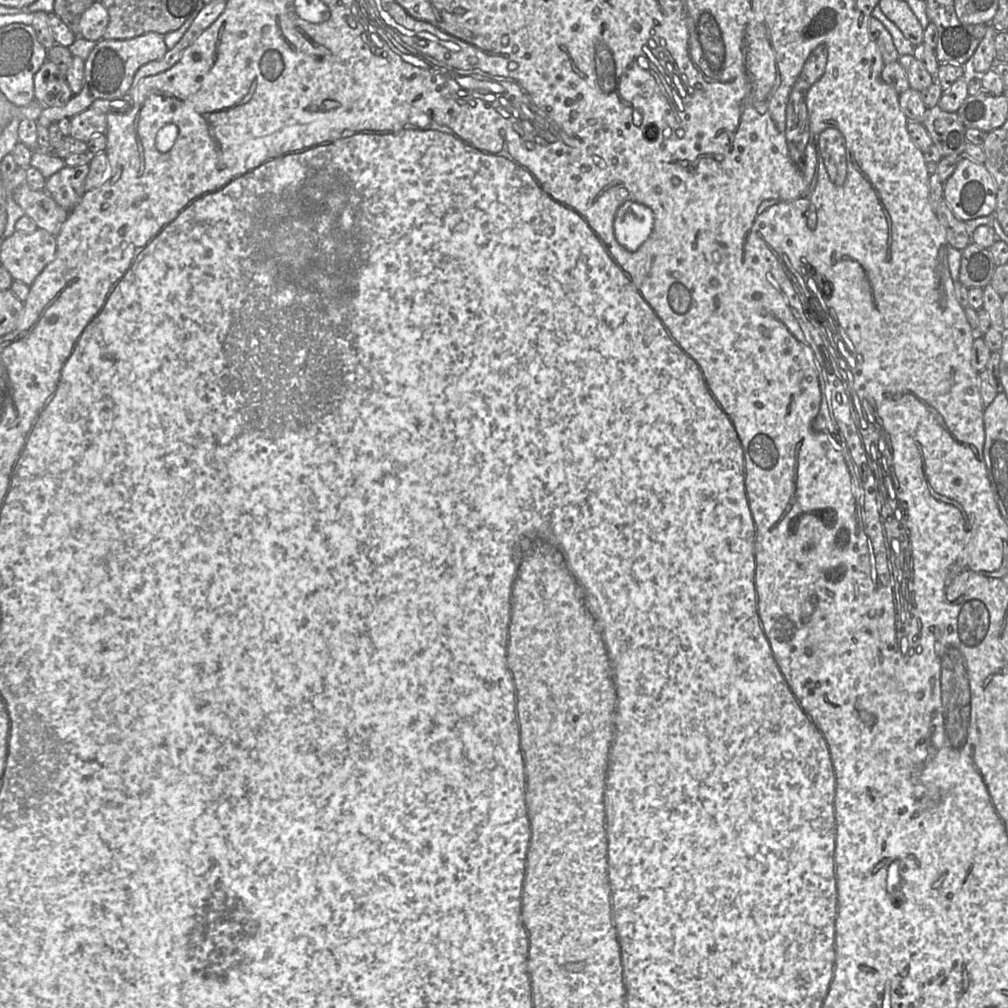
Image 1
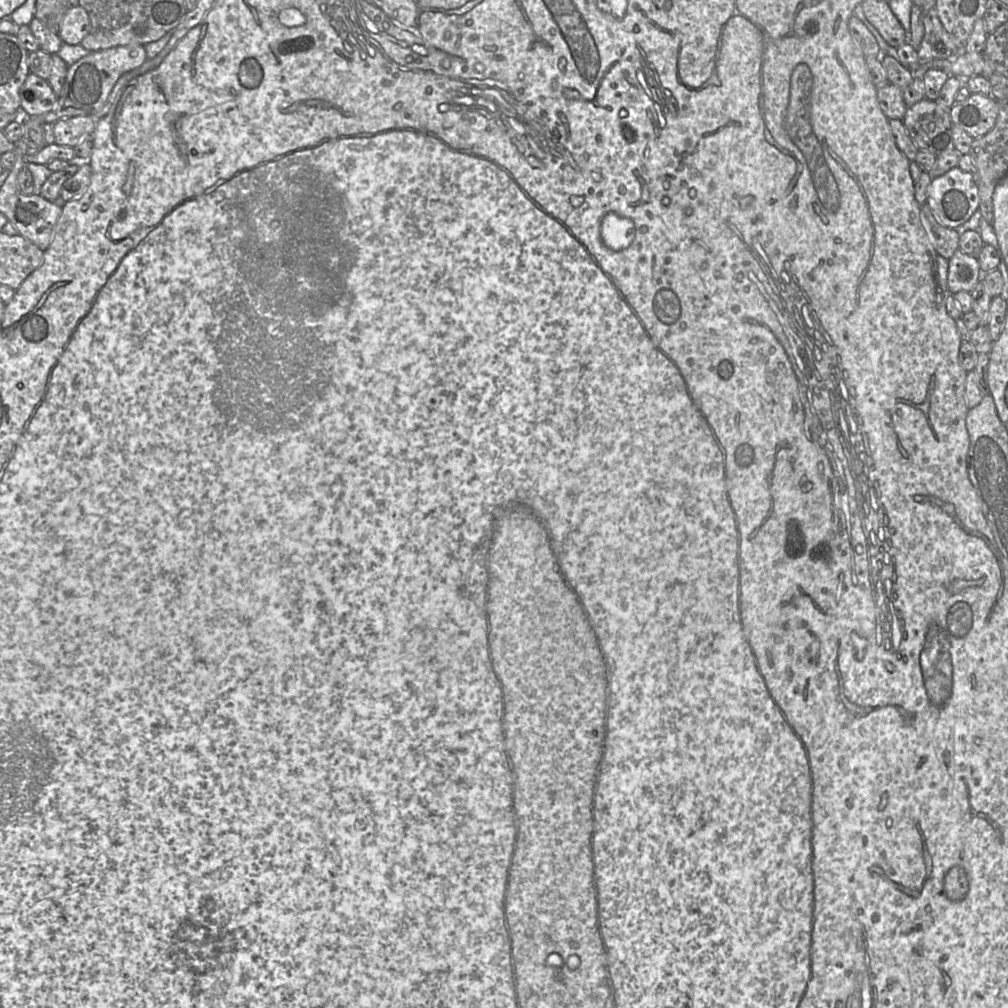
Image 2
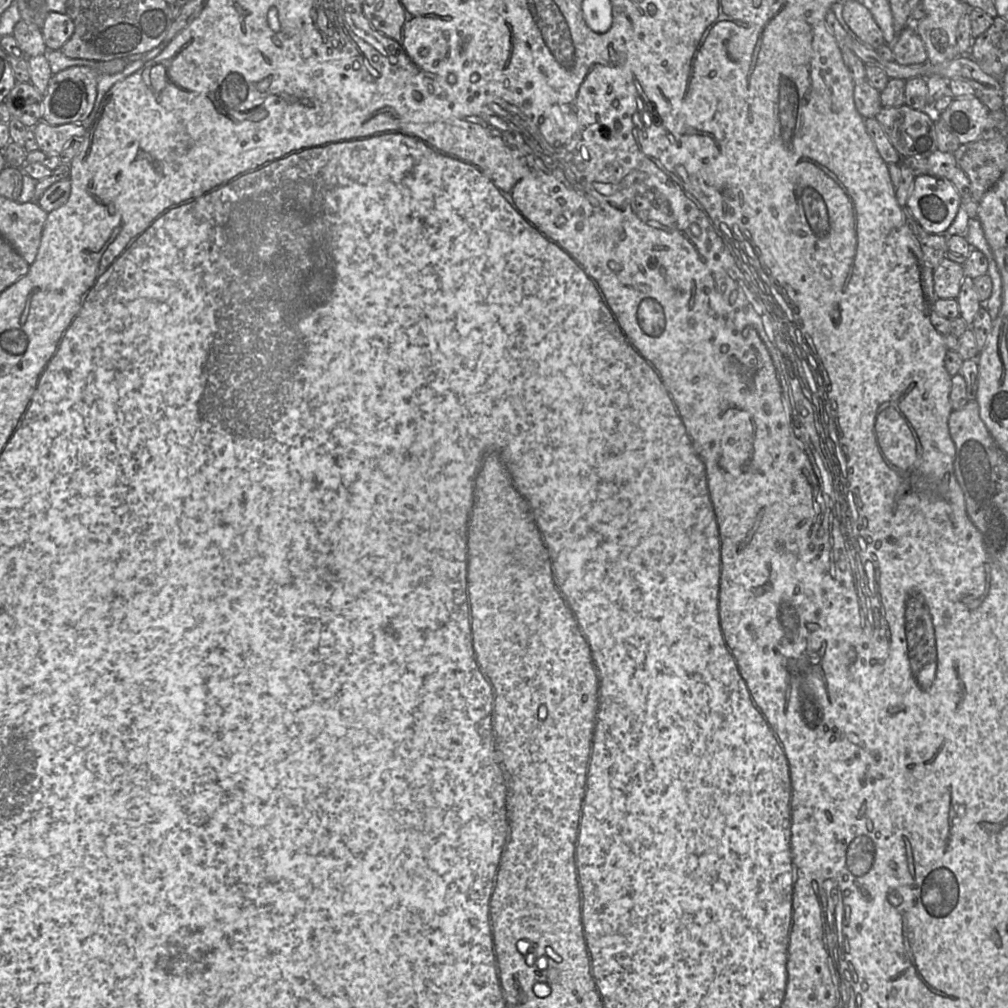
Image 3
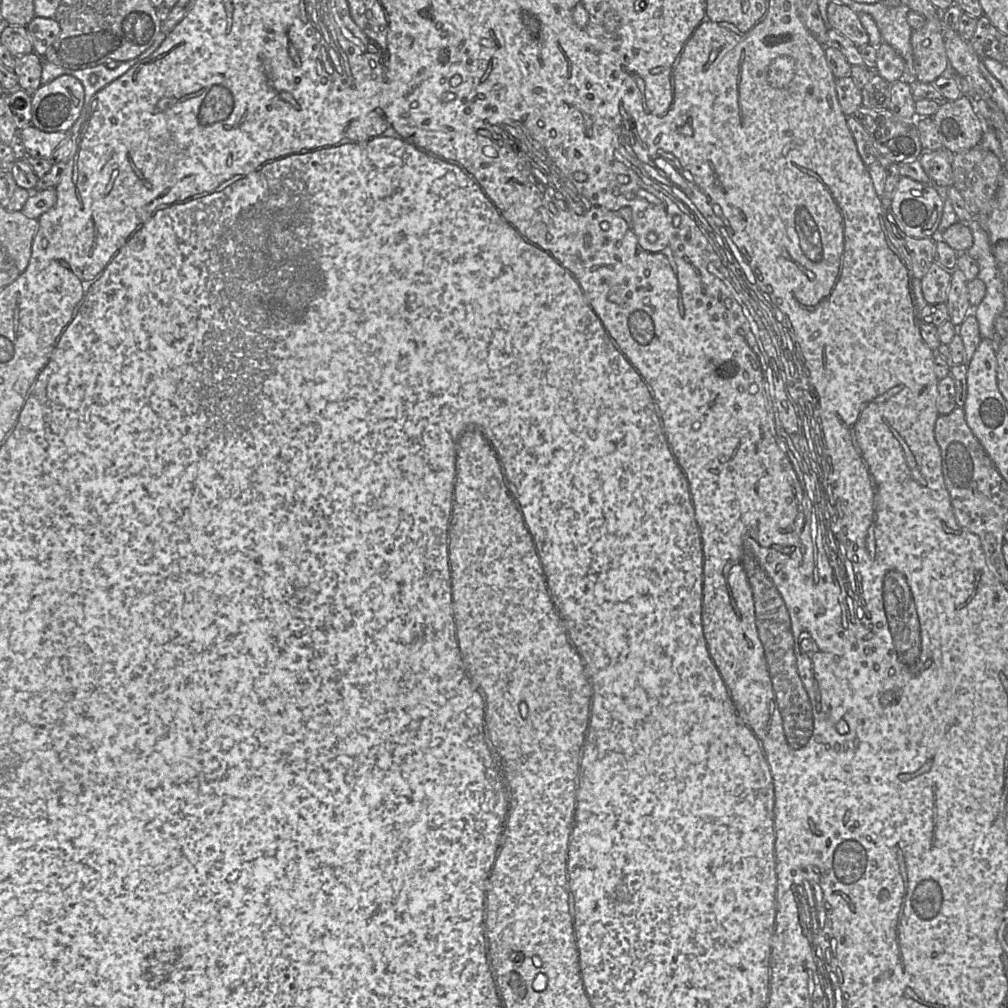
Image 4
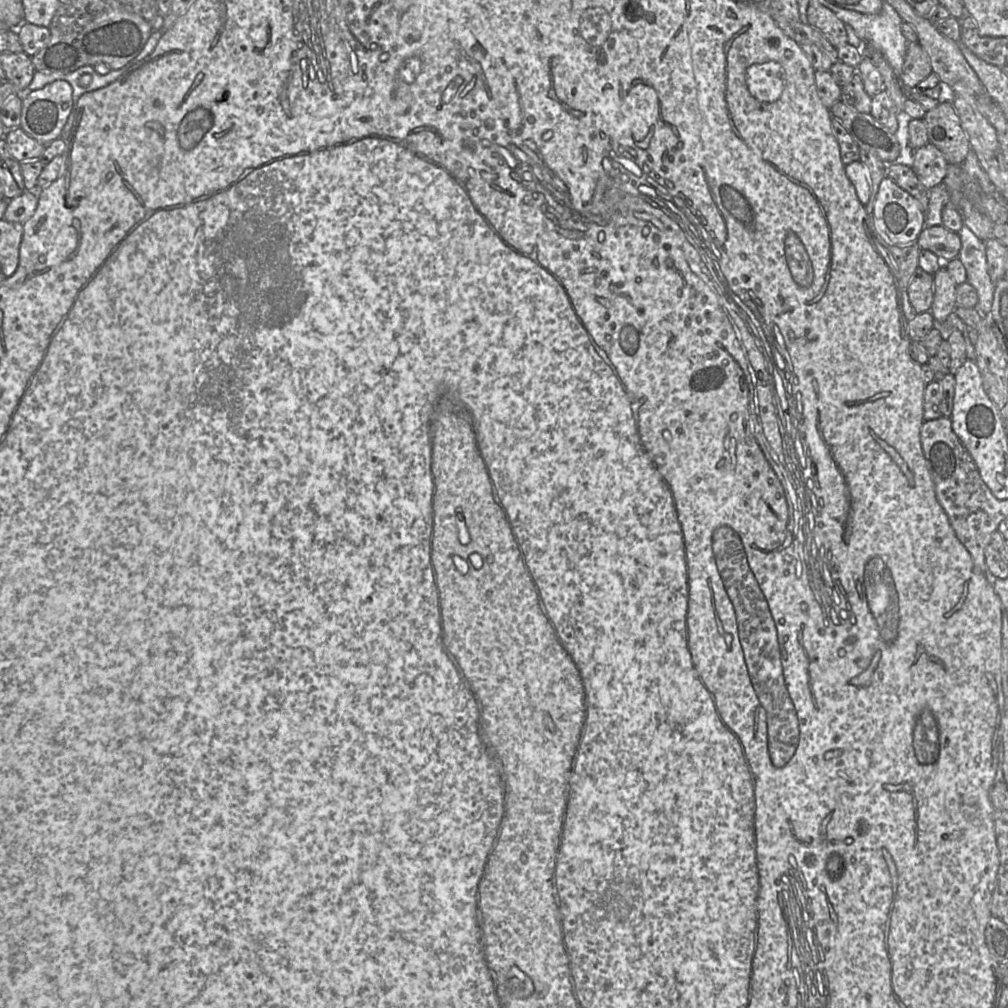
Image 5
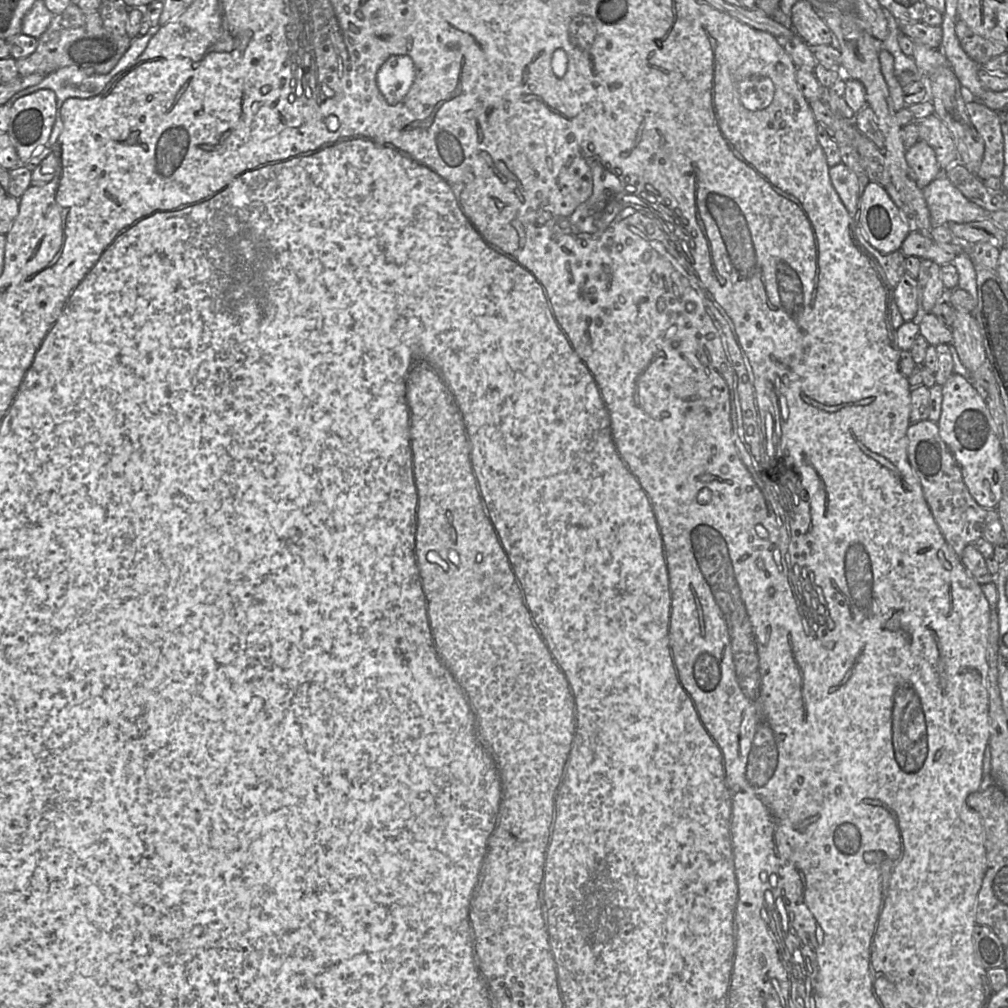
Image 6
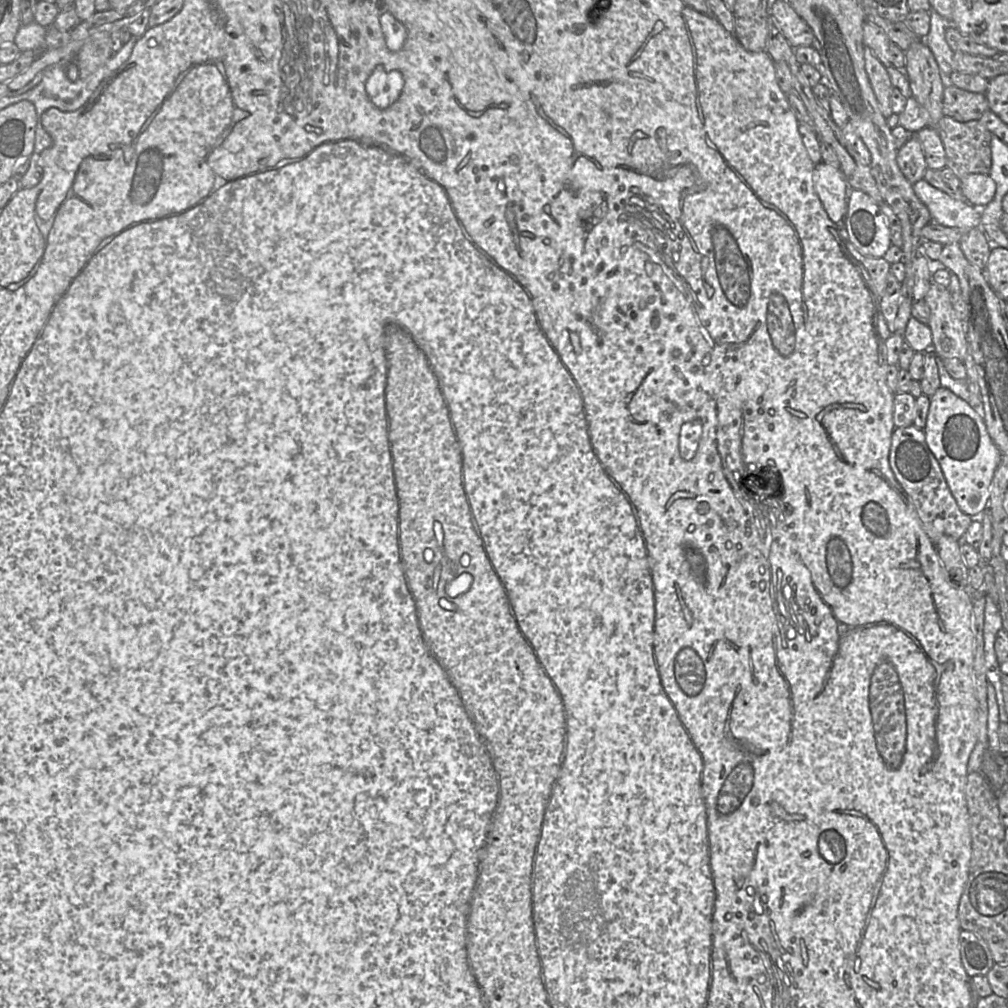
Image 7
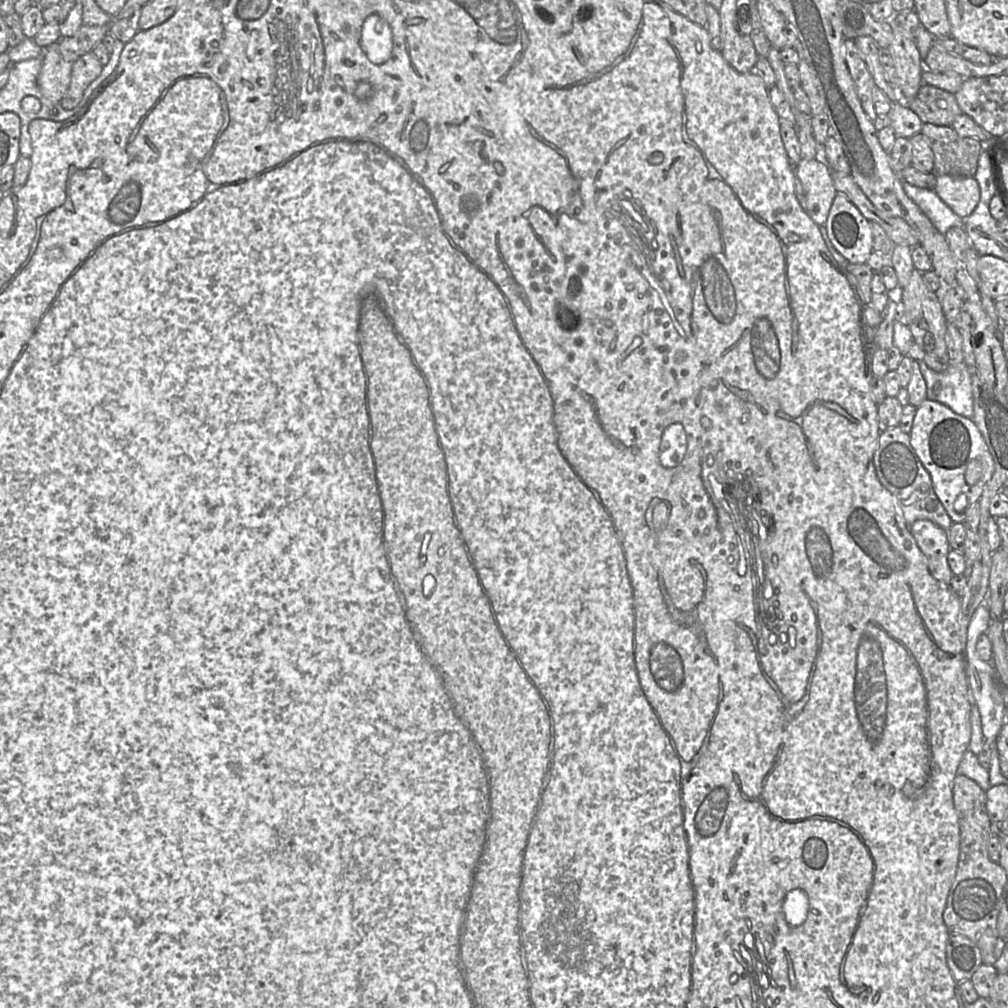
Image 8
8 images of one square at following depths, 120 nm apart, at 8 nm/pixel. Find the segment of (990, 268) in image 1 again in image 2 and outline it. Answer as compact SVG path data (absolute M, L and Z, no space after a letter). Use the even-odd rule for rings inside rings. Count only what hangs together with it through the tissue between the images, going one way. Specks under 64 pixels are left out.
M959 250L948 259L945 284L949 293L971 292L982 279L977 257L969 256Z

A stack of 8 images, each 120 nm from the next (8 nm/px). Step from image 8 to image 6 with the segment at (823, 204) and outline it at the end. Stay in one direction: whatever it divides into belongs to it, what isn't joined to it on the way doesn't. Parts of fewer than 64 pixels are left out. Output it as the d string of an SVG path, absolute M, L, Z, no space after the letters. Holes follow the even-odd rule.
M843 163L832 166L829 175L834 189L849 214L855 216L862 195L859 174Z

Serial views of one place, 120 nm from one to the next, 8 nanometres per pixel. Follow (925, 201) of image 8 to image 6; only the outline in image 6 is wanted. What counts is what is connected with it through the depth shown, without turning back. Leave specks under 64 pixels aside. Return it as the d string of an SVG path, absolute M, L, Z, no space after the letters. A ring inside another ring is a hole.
M943 174L922 189L932 228L949 223L969 223L989 217L989 212L969 201Z

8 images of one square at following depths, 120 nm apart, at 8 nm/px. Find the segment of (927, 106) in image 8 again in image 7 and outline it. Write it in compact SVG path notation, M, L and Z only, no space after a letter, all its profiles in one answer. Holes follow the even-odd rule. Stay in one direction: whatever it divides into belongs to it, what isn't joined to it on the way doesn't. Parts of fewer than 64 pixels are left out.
M947 84L943 94L943 114L959 122L979 120L989 111L988 100L983 93L969 92Z

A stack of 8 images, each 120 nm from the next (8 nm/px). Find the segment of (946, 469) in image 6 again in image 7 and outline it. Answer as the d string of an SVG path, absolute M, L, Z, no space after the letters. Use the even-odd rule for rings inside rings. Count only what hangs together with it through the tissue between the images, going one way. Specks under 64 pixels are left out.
M913 425L895 428L891 436L889 465L929 540L933 542L940 537L959 540L974 519L958 507L941 467L926 443L923 429Z

